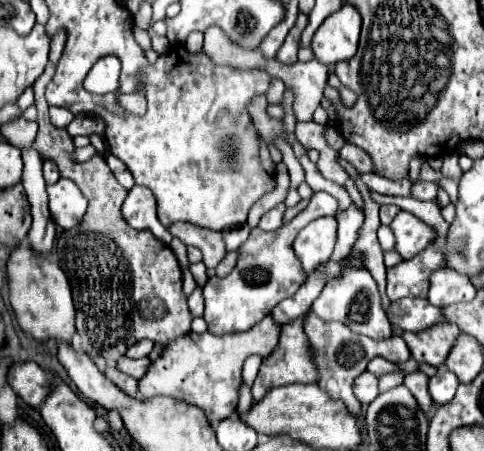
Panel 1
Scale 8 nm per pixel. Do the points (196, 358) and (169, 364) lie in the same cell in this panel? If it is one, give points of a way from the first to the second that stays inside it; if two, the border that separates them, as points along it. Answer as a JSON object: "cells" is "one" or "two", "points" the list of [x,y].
{"cells":"one","points":[[168,358]]}

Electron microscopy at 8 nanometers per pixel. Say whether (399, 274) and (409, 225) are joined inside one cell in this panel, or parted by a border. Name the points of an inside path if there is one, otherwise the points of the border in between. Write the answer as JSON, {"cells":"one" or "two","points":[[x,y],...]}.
{"cells":"two","points":[[404,260],[411,259],[416,253],[419,253],[430,243],[436,241]]}

